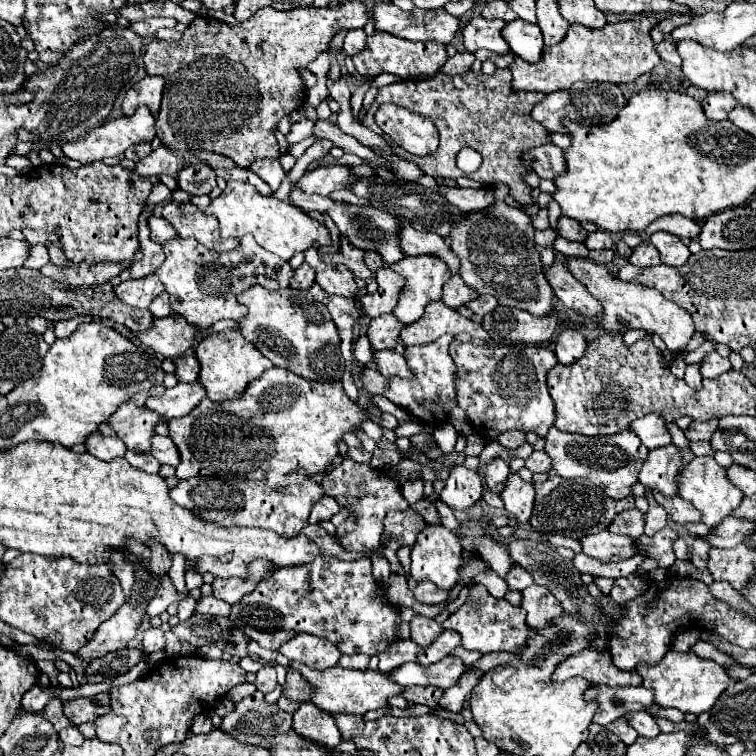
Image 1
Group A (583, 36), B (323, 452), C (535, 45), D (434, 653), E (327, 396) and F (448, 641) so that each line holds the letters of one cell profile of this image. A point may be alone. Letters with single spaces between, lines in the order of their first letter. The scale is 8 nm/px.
A
B E
C
D F

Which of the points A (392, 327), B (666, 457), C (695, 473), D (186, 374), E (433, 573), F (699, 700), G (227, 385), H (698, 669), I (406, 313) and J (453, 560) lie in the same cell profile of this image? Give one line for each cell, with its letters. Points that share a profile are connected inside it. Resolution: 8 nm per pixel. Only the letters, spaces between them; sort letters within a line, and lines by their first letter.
A
B
C
D
E J
F H
G
I

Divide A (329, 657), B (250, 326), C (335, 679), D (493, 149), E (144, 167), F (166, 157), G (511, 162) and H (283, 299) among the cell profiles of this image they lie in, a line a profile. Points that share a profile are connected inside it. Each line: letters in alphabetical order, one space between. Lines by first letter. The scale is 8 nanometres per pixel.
A
B H
C
D G
E F

